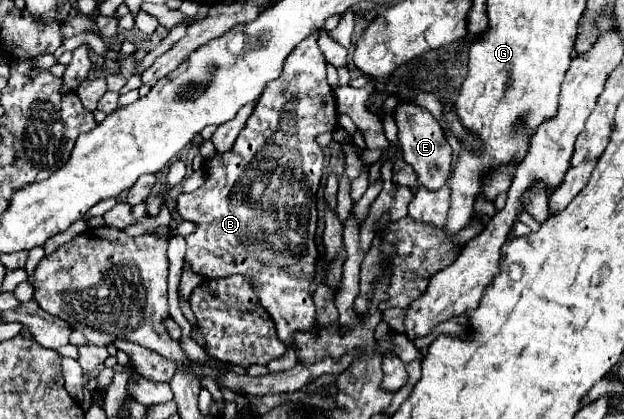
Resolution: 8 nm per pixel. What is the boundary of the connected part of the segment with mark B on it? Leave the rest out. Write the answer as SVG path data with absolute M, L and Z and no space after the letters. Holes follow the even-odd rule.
M313 33L311 37L303 39L295 49L293 53L289 55L289 59L285 61L285 67L283 67L283 73L281 77L277 77L273 83L269 83L269 87L265 87L265 91L261 93L261 99L257 101L251 117L247 119L243 131L239 133L235 145L231 151L227 153L221 153L217 155L215 159L211 161L205 161L205 173L207 173L207 181L203 187L199 187L197 191L189 193L189 195L179 195L177 197L177 211L183 219L189 219L189 221L195 221L197 223L197 231L187 235L187 255L185 255L185 263L189 263L191 271L205 277L205 279L219 279L219 277L229 277L229 275L245 275L251 283L253 283L253 289L257 291L257 297L259 297L259 303L263 305L263 309L271 315L275 327L277 327L277 337L291 345L293 343L293 335L297 331L315 331L315 325L317 325L317 319L315 319L315 305L313 305L313 299L309 295L309 285L311 285L311 279L315 275L315 259L317 259L317 249L315 249L315 229L317 229L317 209L315 209L315 195L317 195L317 187L319 187L319 181L321 181L321 175L323 175L323 151L321 147L315 143L315 137L319 133L325 133L325 131L333 131L337 127L337 103L335 103L335 95L333 95L333 89L329 87L327 83L327 77L325 77L325 57L323 53L319 51L317 47L317 33ZM249 245L265 245L265 247L273 247L273 249L267 249L267 251L273 251L273 257L265 257L265 249L263 247L249 247Z

